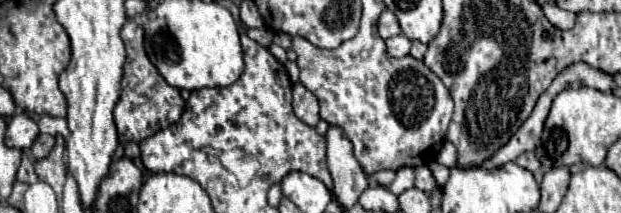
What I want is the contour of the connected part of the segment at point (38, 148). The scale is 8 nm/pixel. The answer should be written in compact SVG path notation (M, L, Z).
M38 135L38 139L32 145L32 155L34 159L46 157L54 147L54 135Z

